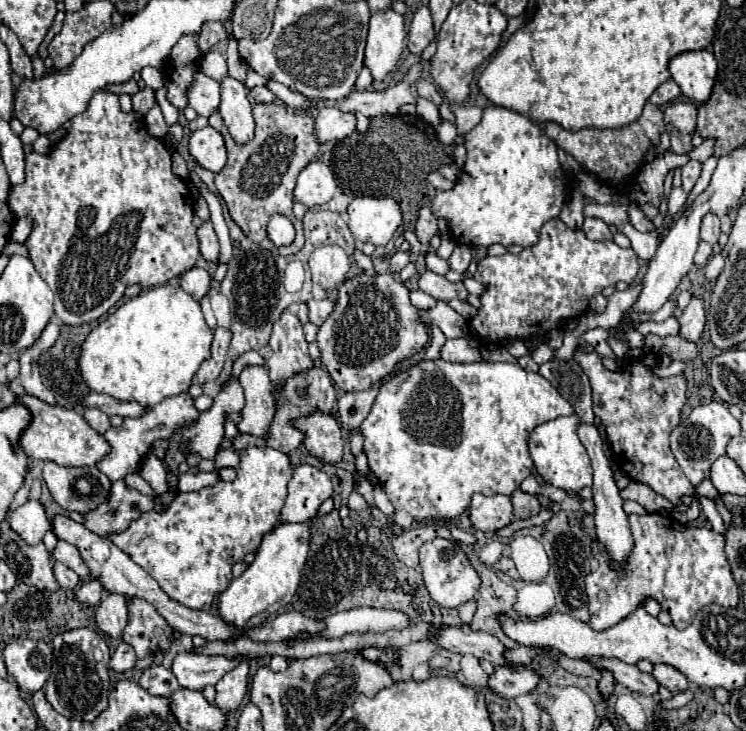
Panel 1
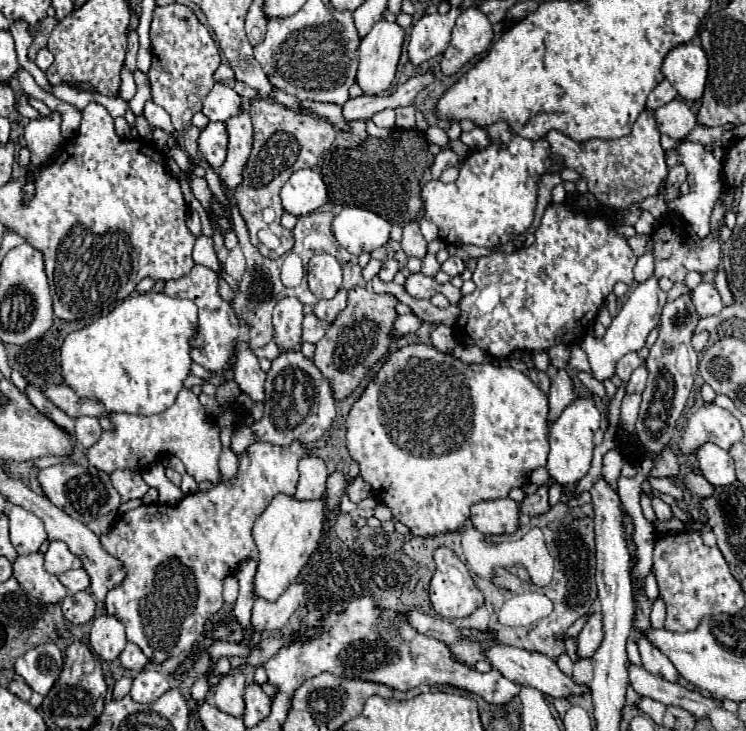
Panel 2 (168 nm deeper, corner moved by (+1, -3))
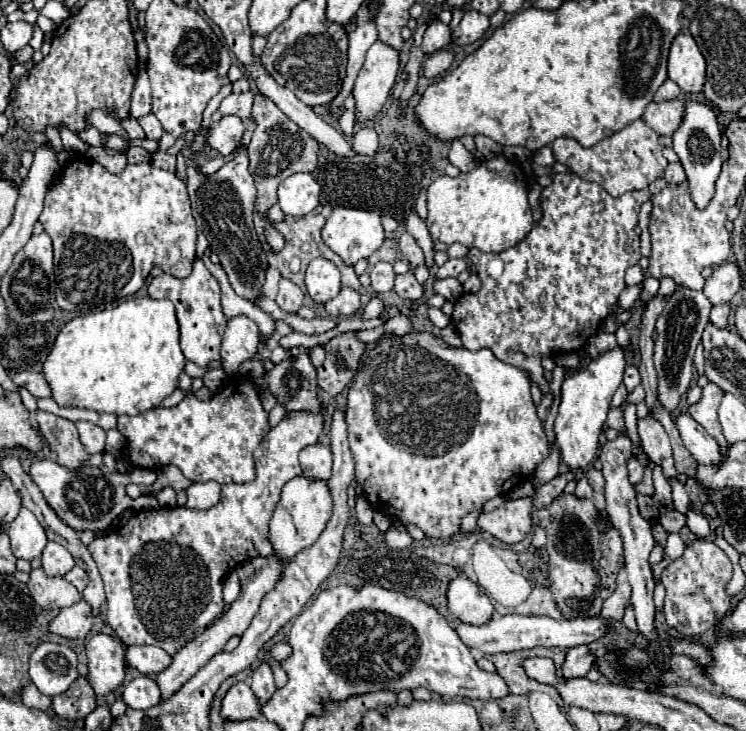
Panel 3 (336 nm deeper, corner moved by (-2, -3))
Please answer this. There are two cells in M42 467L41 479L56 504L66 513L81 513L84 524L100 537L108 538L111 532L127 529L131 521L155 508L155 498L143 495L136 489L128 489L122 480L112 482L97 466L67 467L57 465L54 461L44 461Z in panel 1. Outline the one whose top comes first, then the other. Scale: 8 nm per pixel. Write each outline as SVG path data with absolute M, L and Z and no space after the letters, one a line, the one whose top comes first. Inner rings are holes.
M44 461L42 467L41 479L47 485L48 493L66 513L75 511L85 516L87 513L97 510L99 505L107 504L112 481L97 466L67 467L57 465L54 461Z
M122 480L112 482L107 504L101 504L94 512L84 516L84 524L100 537L108 538L111 532L127 529L129 523L146 511L154 510L155 498L128 489Z

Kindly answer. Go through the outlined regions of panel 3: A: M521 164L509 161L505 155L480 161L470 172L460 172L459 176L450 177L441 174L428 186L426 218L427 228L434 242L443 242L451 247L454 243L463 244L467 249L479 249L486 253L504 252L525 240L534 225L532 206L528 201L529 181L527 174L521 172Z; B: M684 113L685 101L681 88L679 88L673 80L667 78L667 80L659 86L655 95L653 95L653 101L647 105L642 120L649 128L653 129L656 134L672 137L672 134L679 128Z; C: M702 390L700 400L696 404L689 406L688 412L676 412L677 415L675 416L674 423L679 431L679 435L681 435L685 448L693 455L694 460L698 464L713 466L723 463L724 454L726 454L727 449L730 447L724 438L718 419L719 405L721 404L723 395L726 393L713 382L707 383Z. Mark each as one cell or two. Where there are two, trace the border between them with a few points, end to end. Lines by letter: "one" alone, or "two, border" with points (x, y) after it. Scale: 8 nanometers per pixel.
A: one
B: two, border (682, 97), (679, 96), (658, 102), (653, 101)
C: two, border (688, 412), (716, 442), (719, 451), (723, 455)

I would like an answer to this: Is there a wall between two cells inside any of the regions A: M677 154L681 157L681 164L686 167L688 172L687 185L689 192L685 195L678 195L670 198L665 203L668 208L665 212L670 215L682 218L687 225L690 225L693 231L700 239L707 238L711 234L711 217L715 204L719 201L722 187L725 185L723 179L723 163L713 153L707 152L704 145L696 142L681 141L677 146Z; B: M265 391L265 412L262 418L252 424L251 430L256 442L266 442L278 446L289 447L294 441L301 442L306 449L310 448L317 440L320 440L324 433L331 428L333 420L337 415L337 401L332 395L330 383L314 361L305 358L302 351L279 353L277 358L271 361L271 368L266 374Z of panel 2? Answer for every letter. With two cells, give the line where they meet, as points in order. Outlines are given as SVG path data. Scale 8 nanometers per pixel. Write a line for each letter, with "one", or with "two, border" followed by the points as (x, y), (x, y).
A: one
B: one

